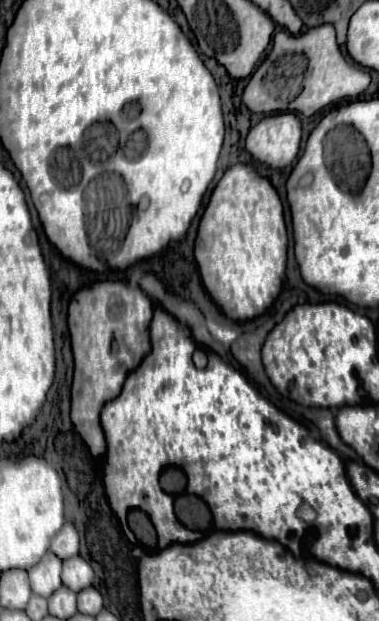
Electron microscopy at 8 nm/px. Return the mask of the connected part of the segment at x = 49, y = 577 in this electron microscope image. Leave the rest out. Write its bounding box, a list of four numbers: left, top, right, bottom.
[29,551,61,597]

